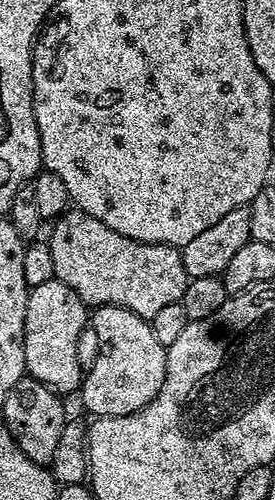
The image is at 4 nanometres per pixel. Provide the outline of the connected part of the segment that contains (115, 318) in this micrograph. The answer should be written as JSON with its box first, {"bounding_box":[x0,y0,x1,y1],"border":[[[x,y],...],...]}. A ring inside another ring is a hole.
{"bounding_box":[79,307,167,417],"border":[[[97,307],[89,315],[90,330],[95,330],[95,339],[99,342],[99,352],[83,379],[83,388],[79,395],[83,398],[83,407],[95,417],[105,415],[128,415],[137,413],[165,385],[167,368],[167,348],[157,341],[150,322],[129,309],[120,307]]]}

